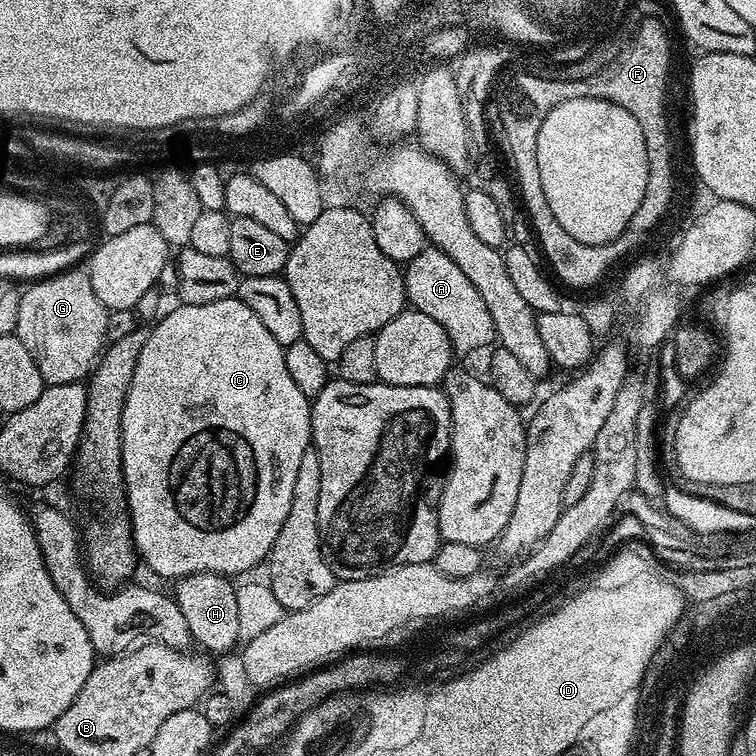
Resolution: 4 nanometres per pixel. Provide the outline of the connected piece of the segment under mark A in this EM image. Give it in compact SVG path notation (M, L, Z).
M425 246L414 259L408 261L403 274L407 303L415 311L434 318L434 322L446 330L457 353L476 352L479 348L488 350L497 343L494 318L490 318L490 310L486 310L486 302L482 302L482 294L474 290L470 278L458 270L456 263L441 248Z

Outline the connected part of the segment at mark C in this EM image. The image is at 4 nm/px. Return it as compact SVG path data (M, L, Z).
M235 298L231 300L219 300L218 302L210 302L209 304L185 304L181 303L180 308L176 308L173 312L165 311L151 325L148 337L146 338L146 346L142 346L142 354L138 354L136 365L134 366L134 378L130 382L130 390L128 397L124 400L124 410L122 412L122 422L120 423L120 437L122 438L122 471L124 474L123 495L128 495L128 505L126 511L129 520L132 521L132 540L136 544L136 551L139 559L148 563L148 568L156 576L165 576L169 582L175 582L182 576L199 576L201 574L211 574L214 576L227 576L229 578L237 578L243 572L248 572L251 568L256 568L265 563L268 559L268 552L274 546L274 538L278 538L278 530L282 530L282 522L286 522L286 514L290 514L290 498L294 498L294 478L298 474L298 466L302 462L302 454L306 454L310 450L310 441L312 438L312 405L310 397L302 394L302 390L298 390L298 386L294 386L294 378L290 378L290 372L286 370L286 358L284 357L284 349L281 344L274 342L274 338L270 334L270 330L266 330L266 326L262 326L262 322L258 322L258 317L254 315L254 310L250 310L250 306L246 306L240 300Z

